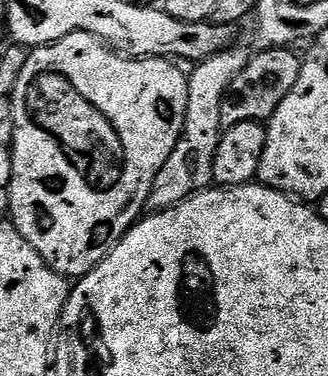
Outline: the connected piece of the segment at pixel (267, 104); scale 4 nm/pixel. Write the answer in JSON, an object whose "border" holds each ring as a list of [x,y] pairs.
{"border":[[[292,47],[267,48],[250,55],[247,66],[243,66],[243,70],[239,70],[239,74],[231,82],[231,86],[223,98],[222,129],[239,126],[239,122],[268,122],[273,117],[275,110],[279,110],[279,102],[283,102],[283,98],[287,98],[287,94],[291,94],[291,86],[295,86],[295,82],[299,82],[302,57],[296,56],[293,52],[296,51]]]}

